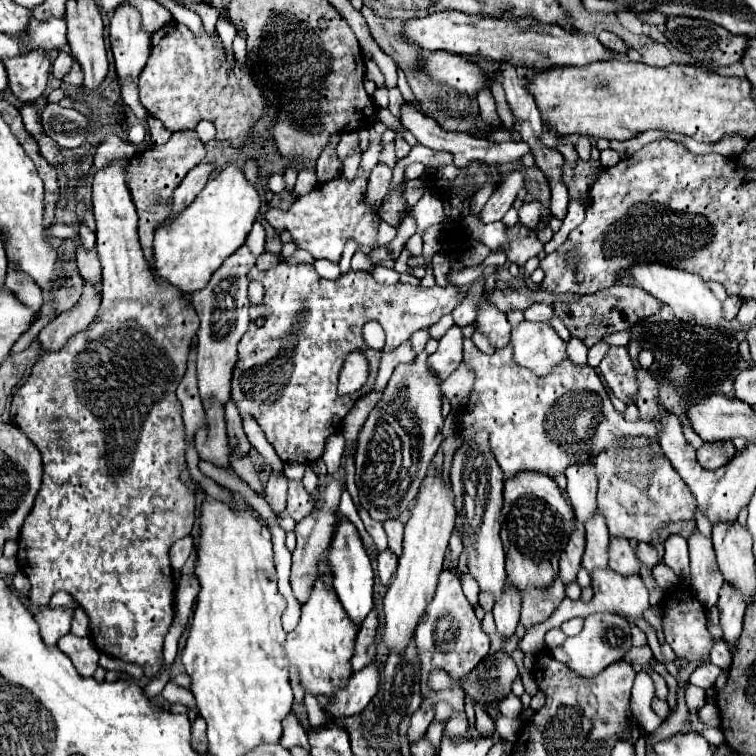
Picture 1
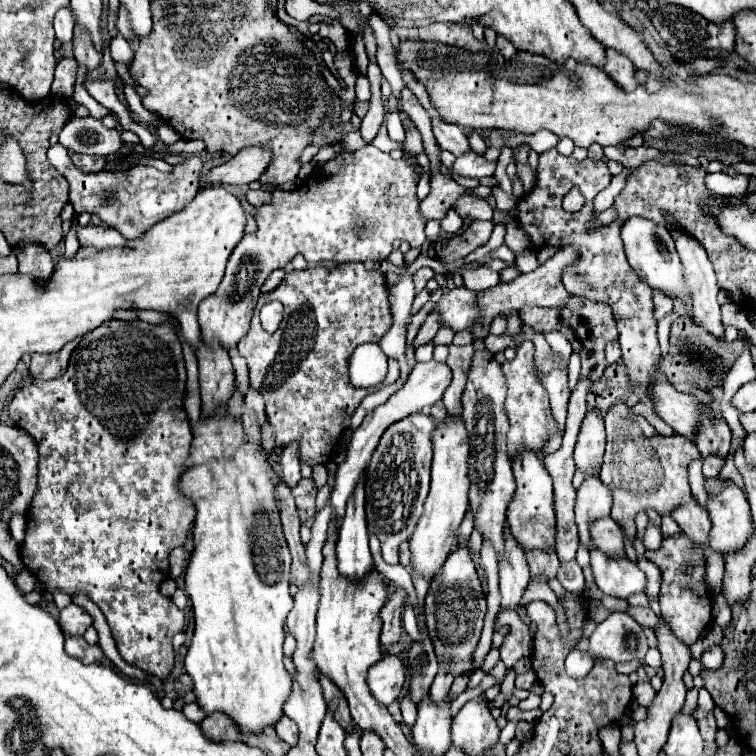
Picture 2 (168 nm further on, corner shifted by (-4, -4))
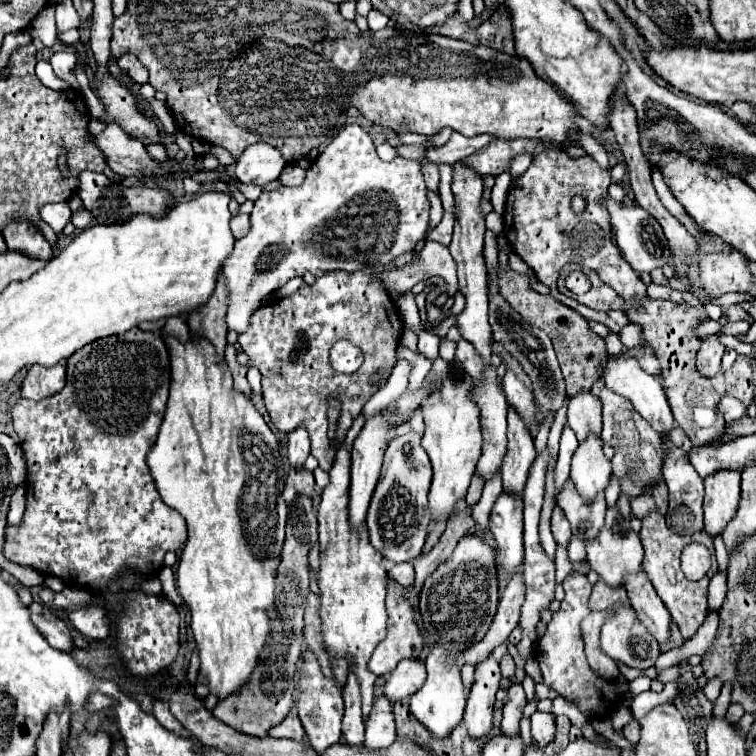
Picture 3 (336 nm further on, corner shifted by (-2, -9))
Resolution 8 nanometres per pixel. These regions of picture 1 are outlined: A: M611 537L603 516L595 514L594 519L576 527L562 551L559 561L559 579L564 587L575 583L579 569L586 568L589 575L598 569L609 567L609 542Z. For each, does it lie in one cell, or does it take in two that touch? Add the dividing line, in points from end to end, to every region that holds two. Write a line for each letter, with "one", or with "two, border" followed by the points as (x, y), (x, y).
A: two, border (585, 526), (585, 546), (581, 559), (582, 566)

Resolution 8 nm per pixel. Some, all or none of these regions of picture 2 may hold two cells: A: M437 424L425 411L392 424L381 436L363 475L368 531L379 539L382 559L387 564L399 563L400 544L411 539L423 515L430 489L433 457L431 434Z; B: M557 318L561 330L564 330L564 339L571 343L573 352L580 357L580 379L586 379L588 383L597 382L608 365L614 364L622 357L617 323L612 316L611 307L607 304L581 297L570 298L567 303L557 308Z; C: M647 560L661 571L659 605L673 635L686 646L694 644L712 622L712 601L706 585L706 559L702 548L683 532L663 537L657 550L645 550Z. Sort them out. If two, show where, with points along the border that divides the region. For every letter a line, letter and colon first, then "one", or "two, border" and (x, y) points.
A: one
B: two, border (617, 341), (609, 341), (605, 345), (604, 354), (608, 364)
C: one

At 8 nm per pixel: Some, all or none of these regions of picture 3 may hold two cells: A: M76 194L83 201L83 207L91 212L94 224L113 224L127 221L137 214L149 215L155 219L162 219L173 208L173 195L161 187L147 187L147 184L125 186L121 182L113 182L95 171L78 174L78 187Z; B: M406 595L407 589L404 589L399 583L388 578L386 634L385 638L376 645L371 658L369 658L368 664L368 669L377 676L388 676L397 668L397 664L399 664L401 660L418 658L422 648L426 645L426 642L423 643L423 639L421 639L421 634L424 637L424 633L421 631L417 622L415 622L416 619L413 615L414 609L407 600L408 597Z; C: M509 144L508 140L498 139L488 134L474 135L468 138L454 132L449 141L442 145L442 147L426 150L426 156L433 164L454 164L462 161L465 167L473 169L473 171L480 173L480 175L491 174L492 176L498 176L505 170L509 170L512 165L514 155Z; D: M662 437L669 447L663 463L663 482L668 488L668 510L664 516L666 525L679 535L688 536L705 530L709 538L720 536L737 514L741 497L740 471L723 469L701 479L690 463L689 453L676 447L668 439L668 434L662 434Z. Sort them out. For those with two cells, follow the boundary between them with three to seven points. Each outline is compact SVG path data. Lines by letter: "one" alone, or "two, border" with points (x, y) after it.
A: one
B: one
C: two, border (496, 138), (490, 144), (472, 152), (461, 160)
D: two, border (704, 479), (701, 506), (704, 529)

